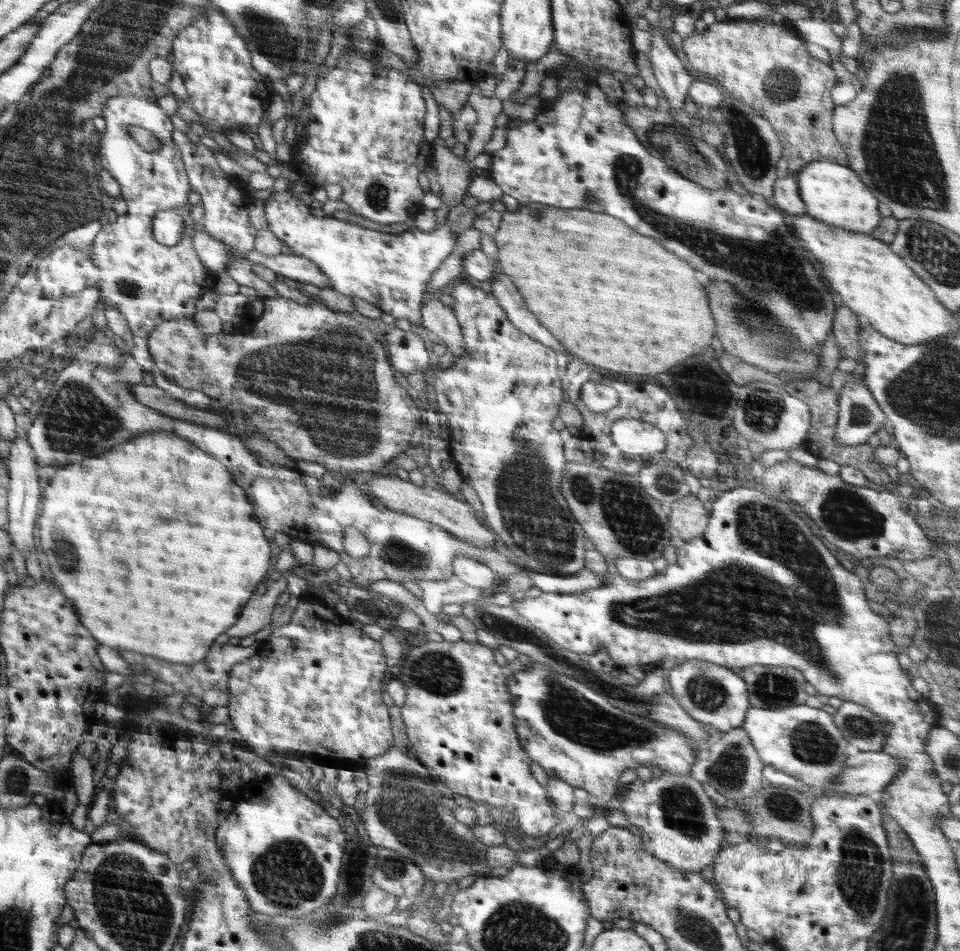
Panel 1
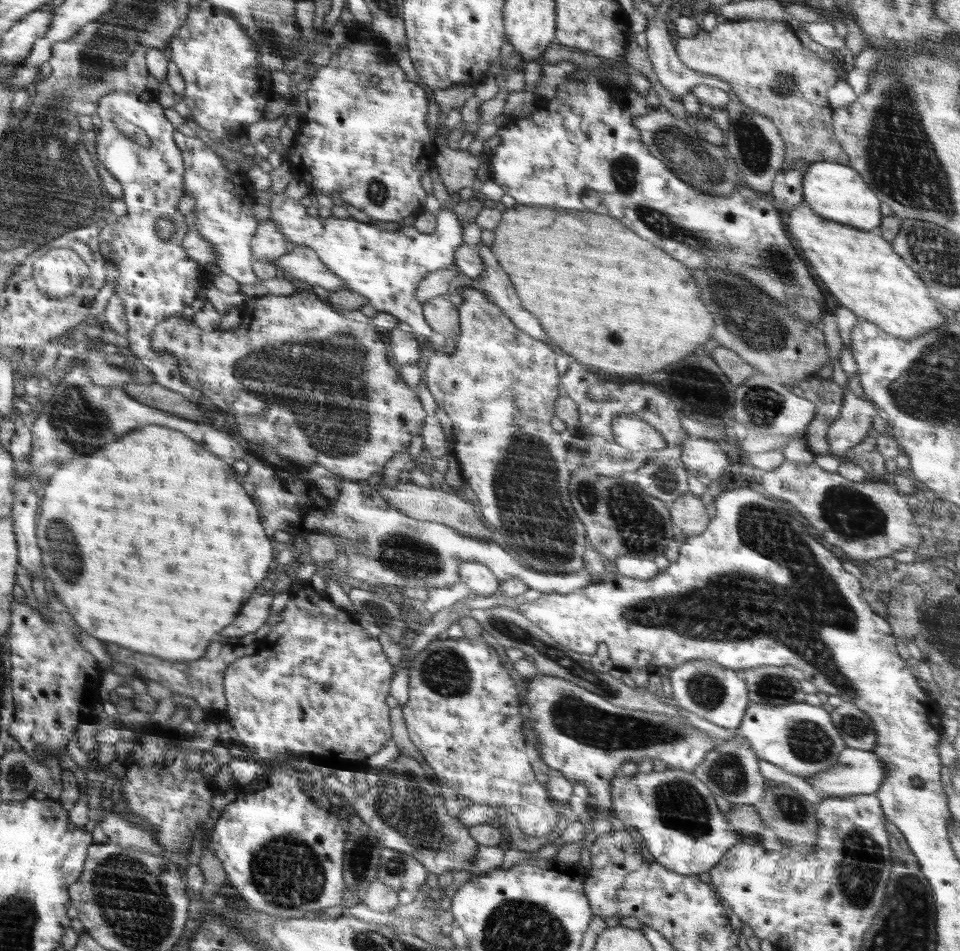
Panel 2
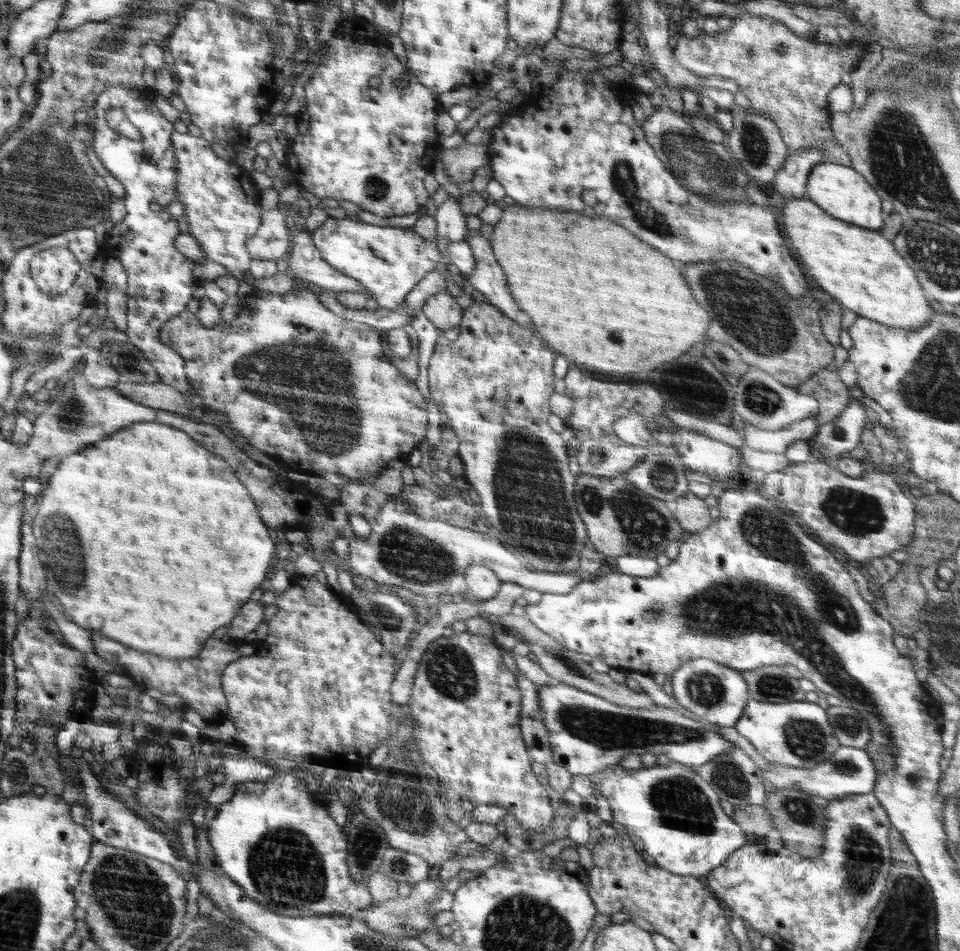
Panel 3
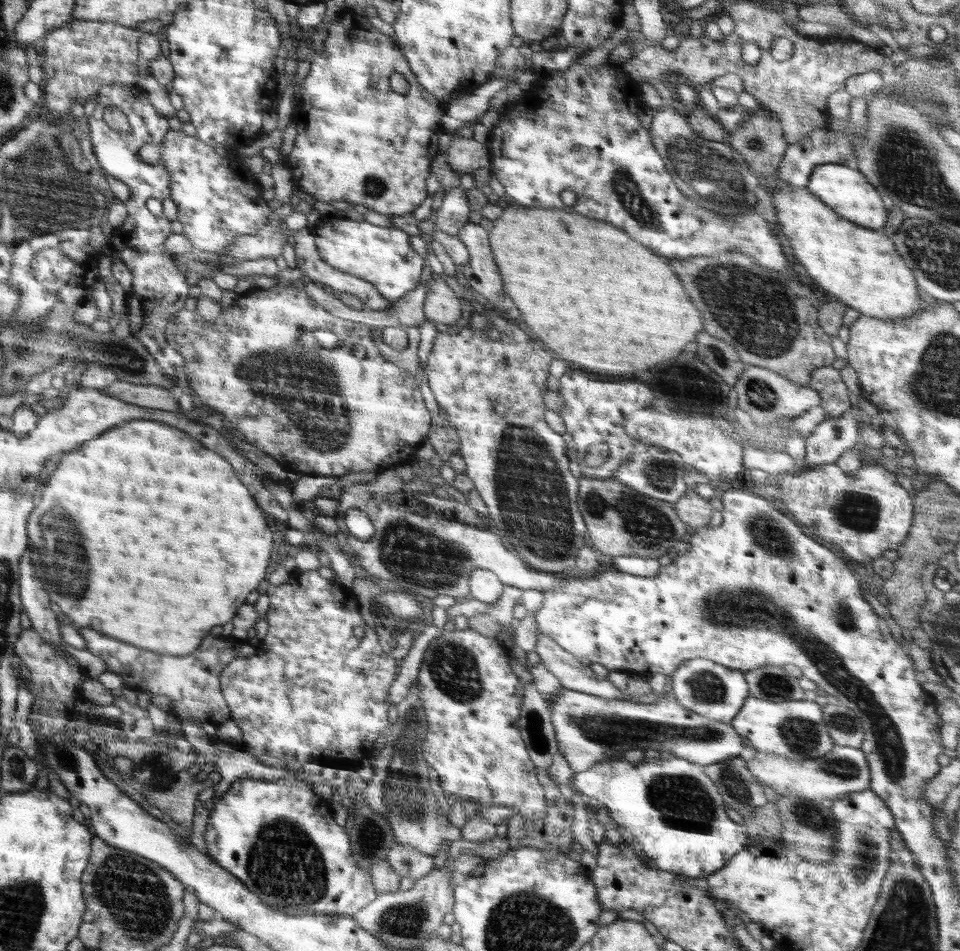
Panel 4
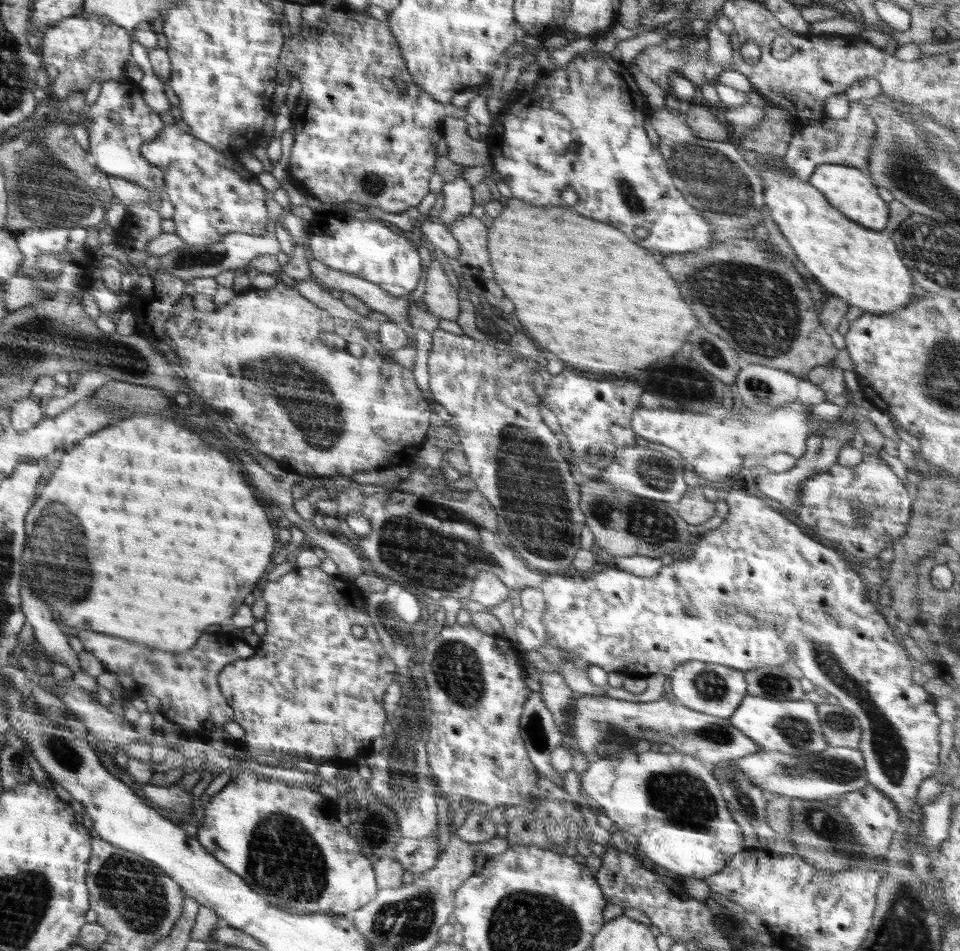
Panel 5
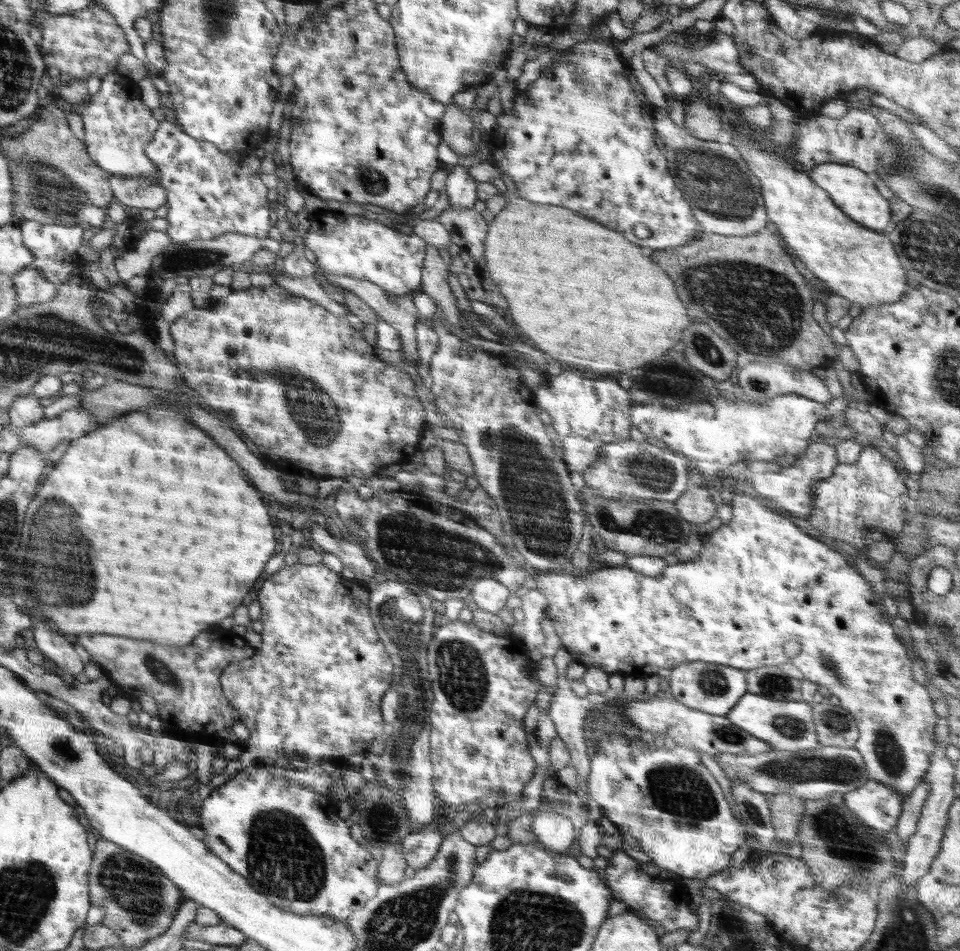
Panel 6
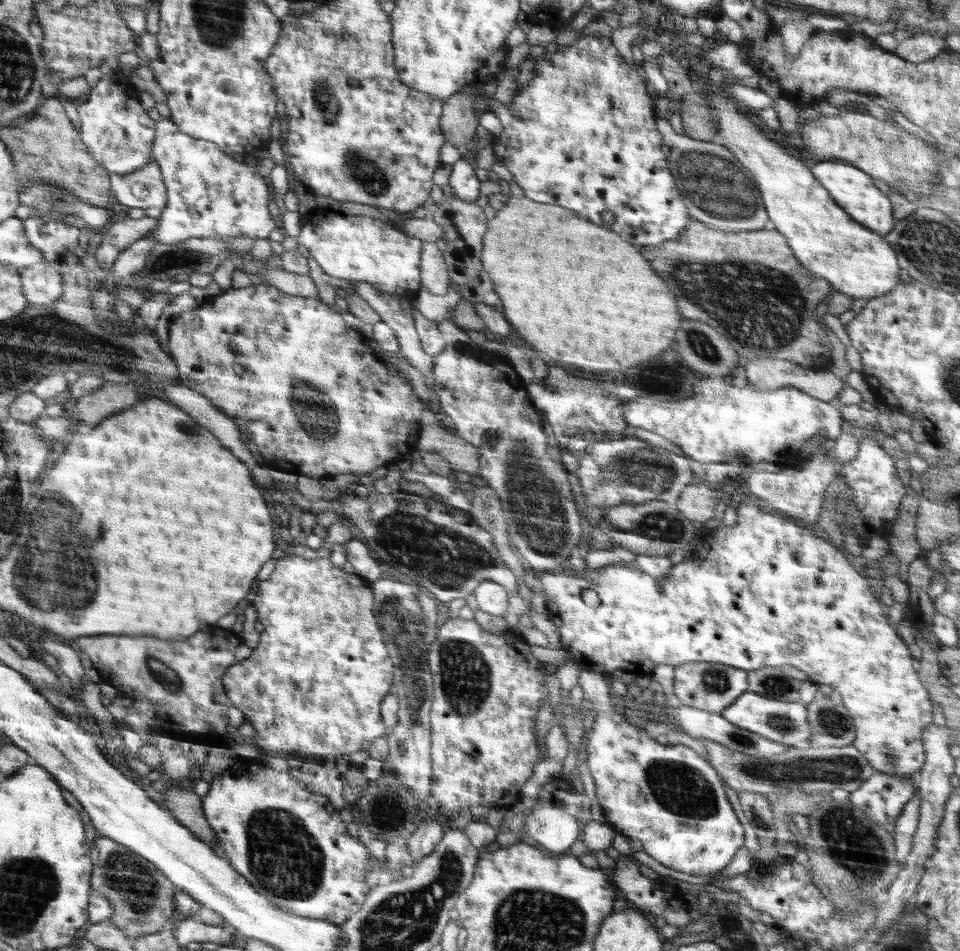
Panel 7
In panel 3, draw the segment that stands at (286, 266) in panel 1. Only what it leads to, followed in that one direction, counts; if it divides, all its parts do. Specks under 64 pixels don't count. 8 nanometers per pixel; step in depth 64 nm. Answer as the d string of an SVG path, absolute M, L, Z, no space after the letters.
M308 231L299 232L292 236L292 254L288 258L288 272L294 277L307 280L322 289L334 292L359 292L366 297L365 309L373 311L377 309L376 301L365 288L353 278L346 276L332 268L330 264L321 258L320 252L314 247L314 242L309 237Z

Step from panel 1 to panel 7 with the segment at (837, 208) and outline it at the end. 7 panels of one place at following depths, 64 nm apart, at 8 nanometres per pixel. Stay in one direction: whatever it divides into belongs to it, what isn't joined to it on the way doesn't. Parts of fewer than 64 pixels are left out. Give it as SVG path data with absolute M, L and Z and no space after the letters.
M815 162L810 164L812 175L818 183L828 190L834 202L843 208L856 222L875 233L884 236L893 227L893 208L891 200L873 184L873 178L859 168L844 162Z

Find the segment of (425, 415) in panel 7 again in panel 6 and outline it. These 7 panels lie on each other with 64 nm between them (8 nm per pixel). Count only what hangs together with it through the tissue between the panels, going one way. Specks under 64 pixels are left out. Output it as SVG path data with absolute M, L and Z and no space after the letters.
M426 427L420 444L420 450L422 452L430 450L430 448L440 448L443 452L444 460L448 462L450 467L465 474L467 477L473 476L475 473L472 461L470 460L470 455L468 454L468 449L461 442L441 439L430 433L430 431L427 431Z

